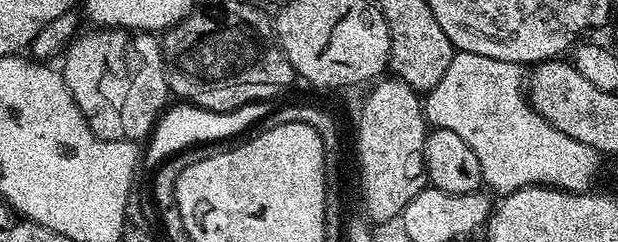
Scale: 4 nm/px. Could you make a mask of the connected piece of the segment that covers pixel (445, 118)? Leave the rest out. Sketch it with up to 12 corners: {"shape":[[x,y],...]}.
{"shape":[[454,52],[426,122],[497,195],[594,188],[602,154],[535,112],[522,66]]}

